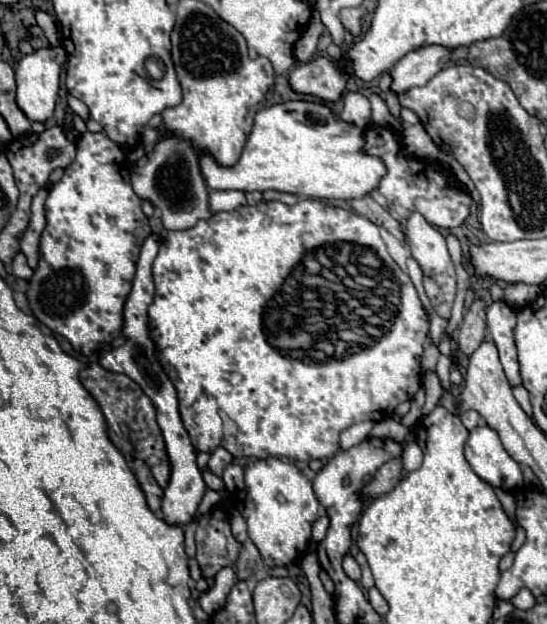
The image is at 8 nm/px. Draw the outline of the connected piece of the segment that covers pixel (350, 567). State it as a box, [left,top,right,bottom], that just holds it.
[344,555,360,583]

